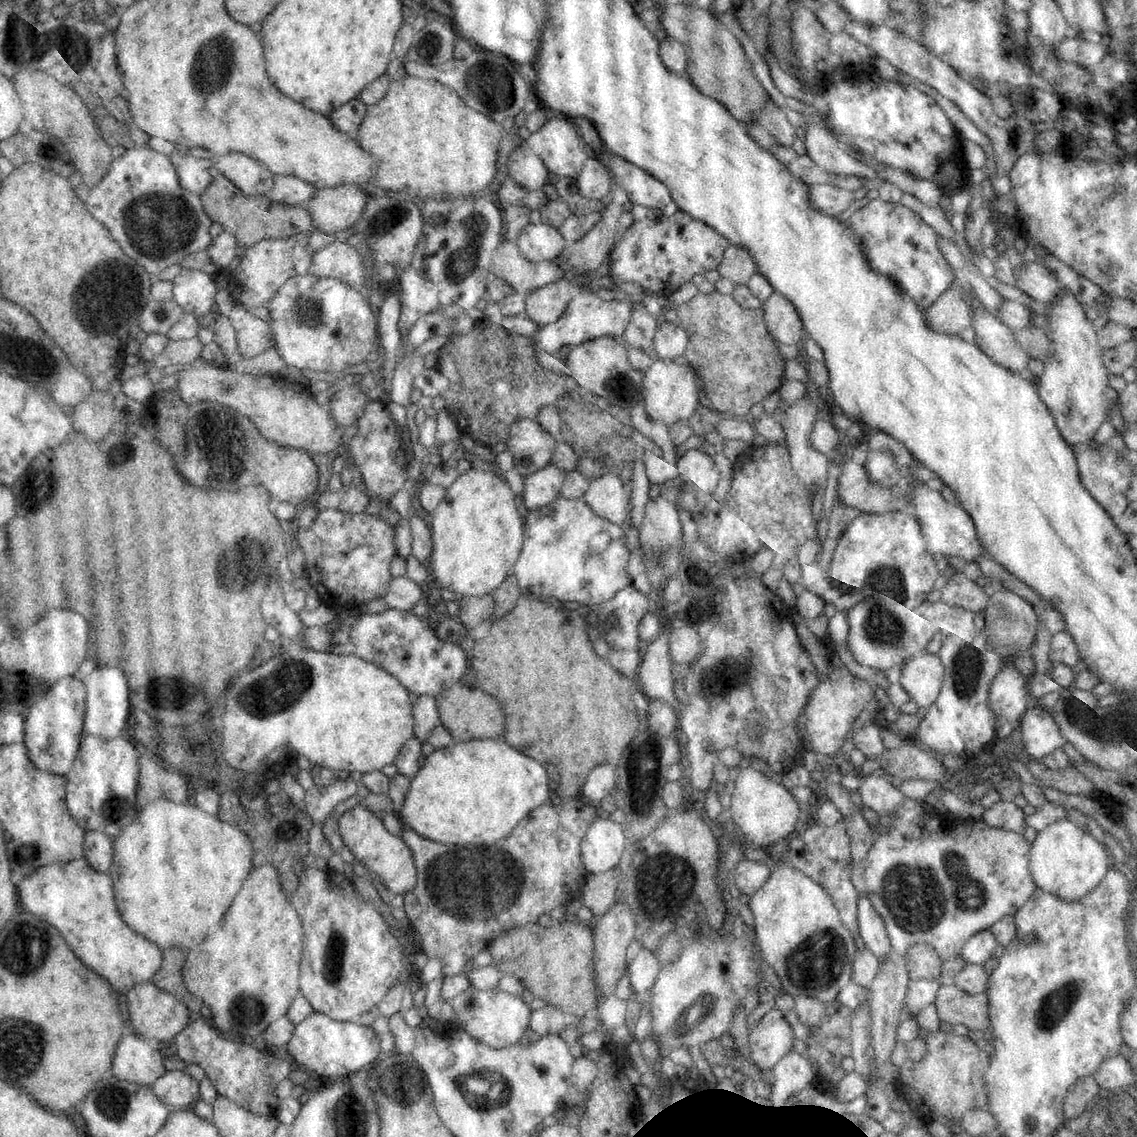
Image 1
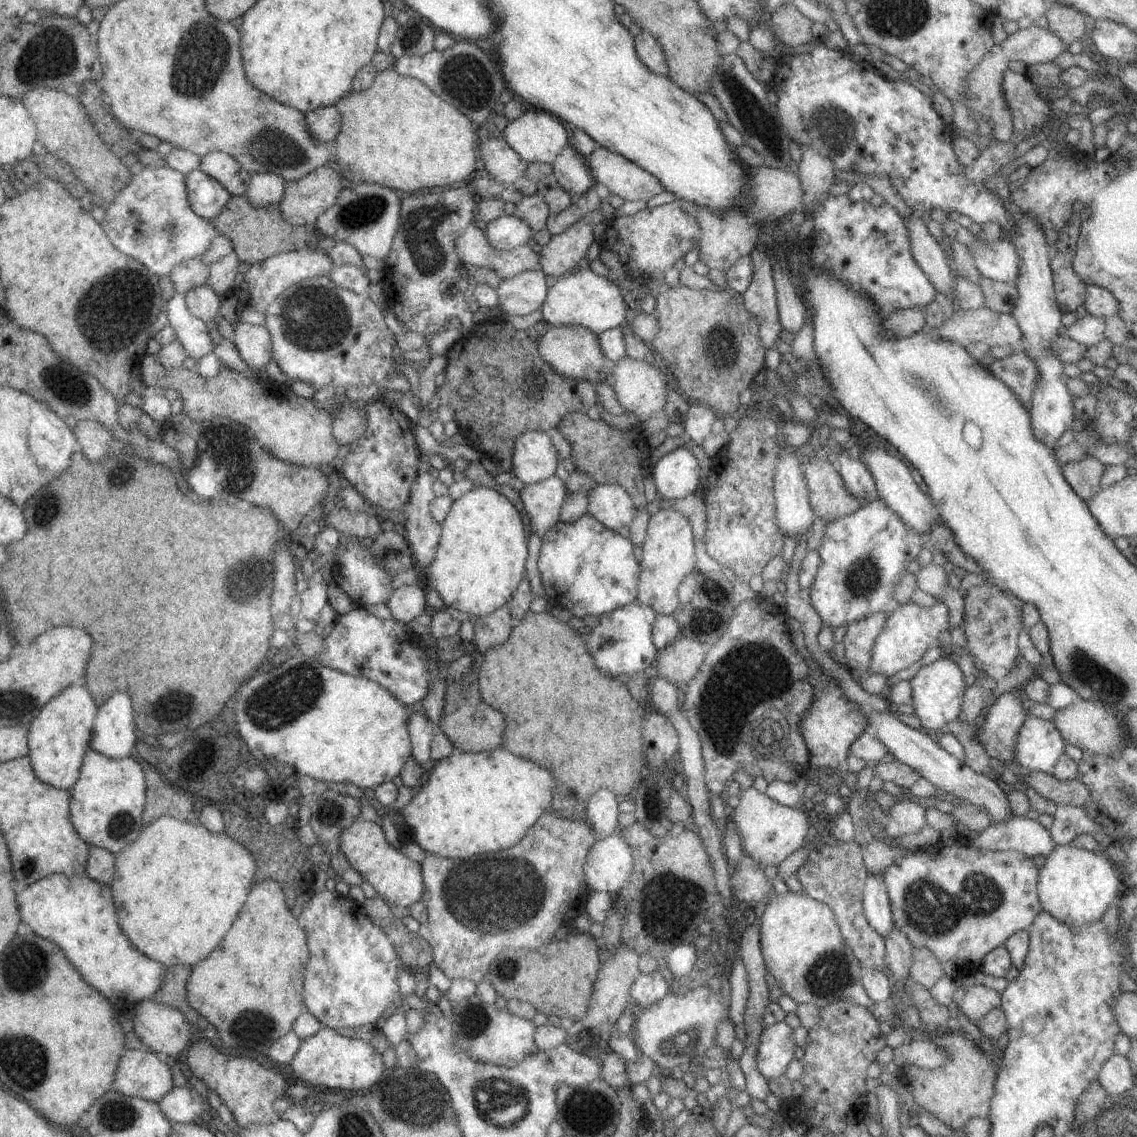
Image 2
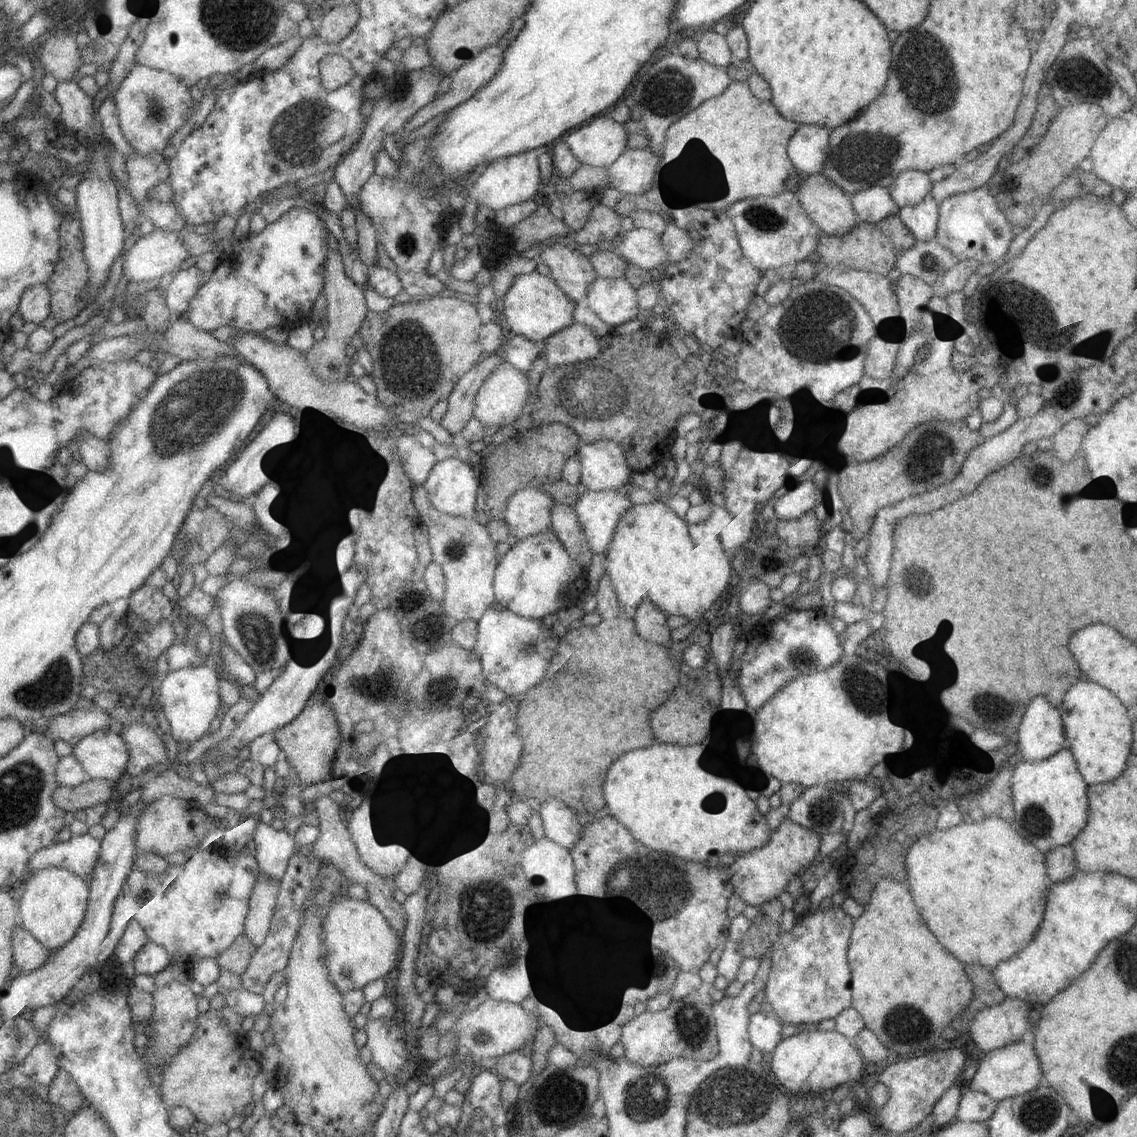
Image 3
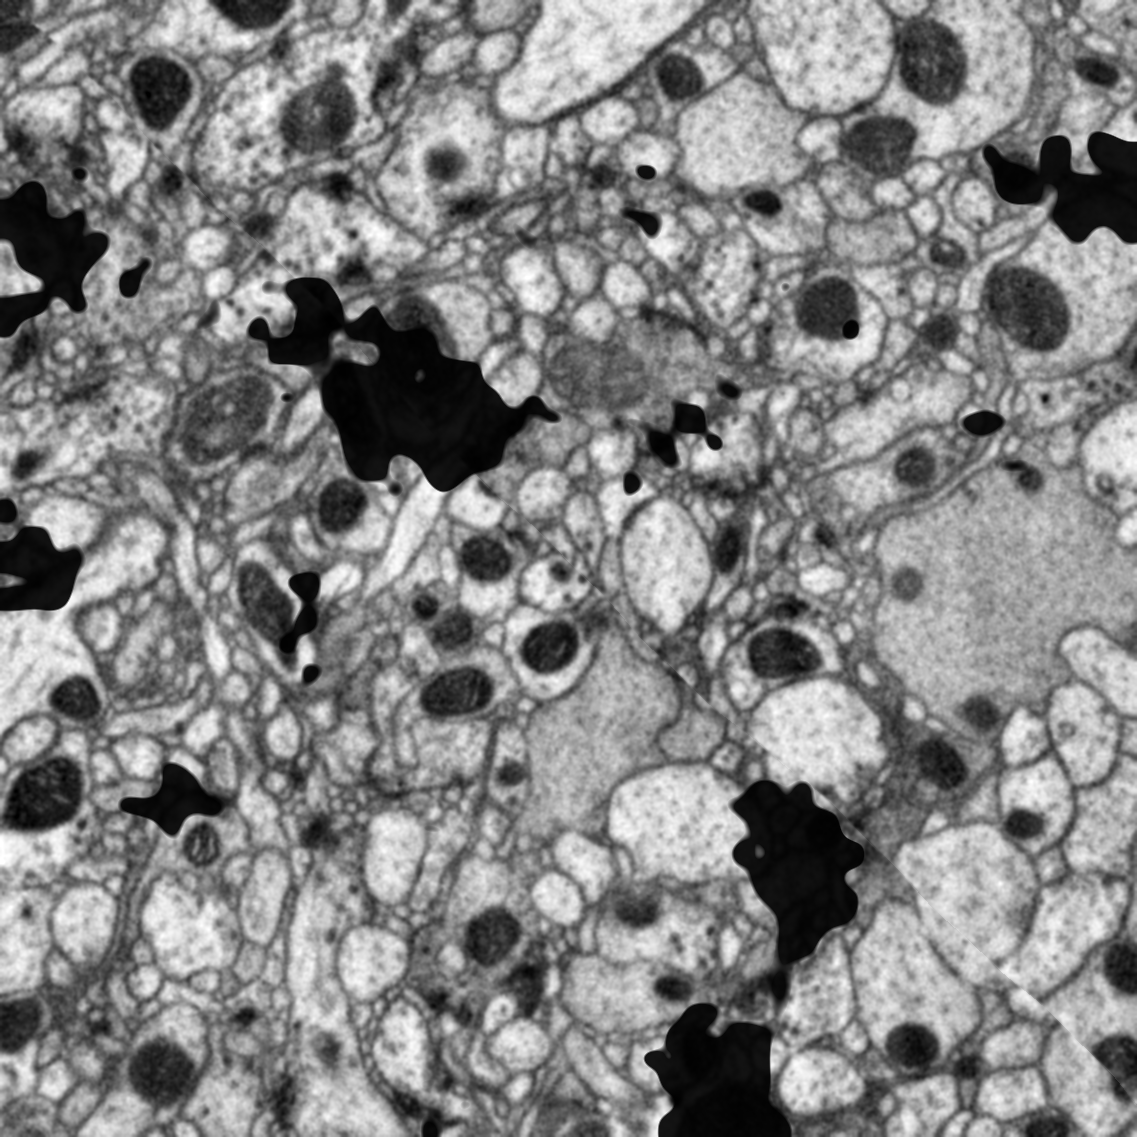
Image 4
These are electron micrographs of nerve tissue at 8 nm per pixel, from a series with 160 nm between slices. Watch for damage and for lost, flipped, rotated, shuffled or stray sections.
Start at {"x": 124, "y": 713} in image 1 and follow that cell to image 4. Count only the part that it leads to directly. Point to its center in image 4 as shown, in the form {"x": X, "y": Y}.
{"x": 1024, "y": 739}

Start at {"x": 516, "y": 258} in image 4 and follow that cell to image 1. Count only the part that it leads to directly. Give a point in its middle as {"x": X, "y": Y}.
{"x": 588, "y": 317}

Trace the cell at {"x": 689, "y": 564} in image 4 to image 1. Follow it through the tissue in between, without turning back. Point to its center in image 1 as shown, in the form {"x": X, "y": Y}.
{"x": 477, "y": 533}

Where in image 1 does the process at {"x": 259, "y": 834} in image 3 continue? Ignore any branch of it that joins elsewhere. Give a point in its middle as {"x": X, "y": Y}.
{"x": 871, "y": 927}

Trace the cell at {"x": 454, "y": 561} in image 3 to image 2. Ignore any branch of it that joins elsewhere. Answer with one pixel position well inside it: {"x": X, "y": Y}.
{"x": 668, "y": 554}

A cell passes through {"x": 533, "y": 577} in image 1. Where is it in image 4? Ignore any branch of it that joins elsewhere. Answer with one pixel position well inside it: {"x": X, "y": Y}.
{"x": 557, "y": 584}

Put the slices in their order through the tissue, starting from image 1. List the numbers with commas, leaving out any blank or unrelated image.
1, 2, 3, 4

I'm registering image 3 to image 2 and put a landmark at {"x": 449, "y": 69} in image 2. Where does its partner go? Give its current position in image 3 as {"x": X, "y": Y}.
{"x": 676, "y": 76}

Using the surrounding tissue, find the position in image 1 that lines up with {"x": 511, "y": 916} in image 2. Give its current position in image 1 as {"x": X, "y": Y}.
{"x": 495, "y": 906}

